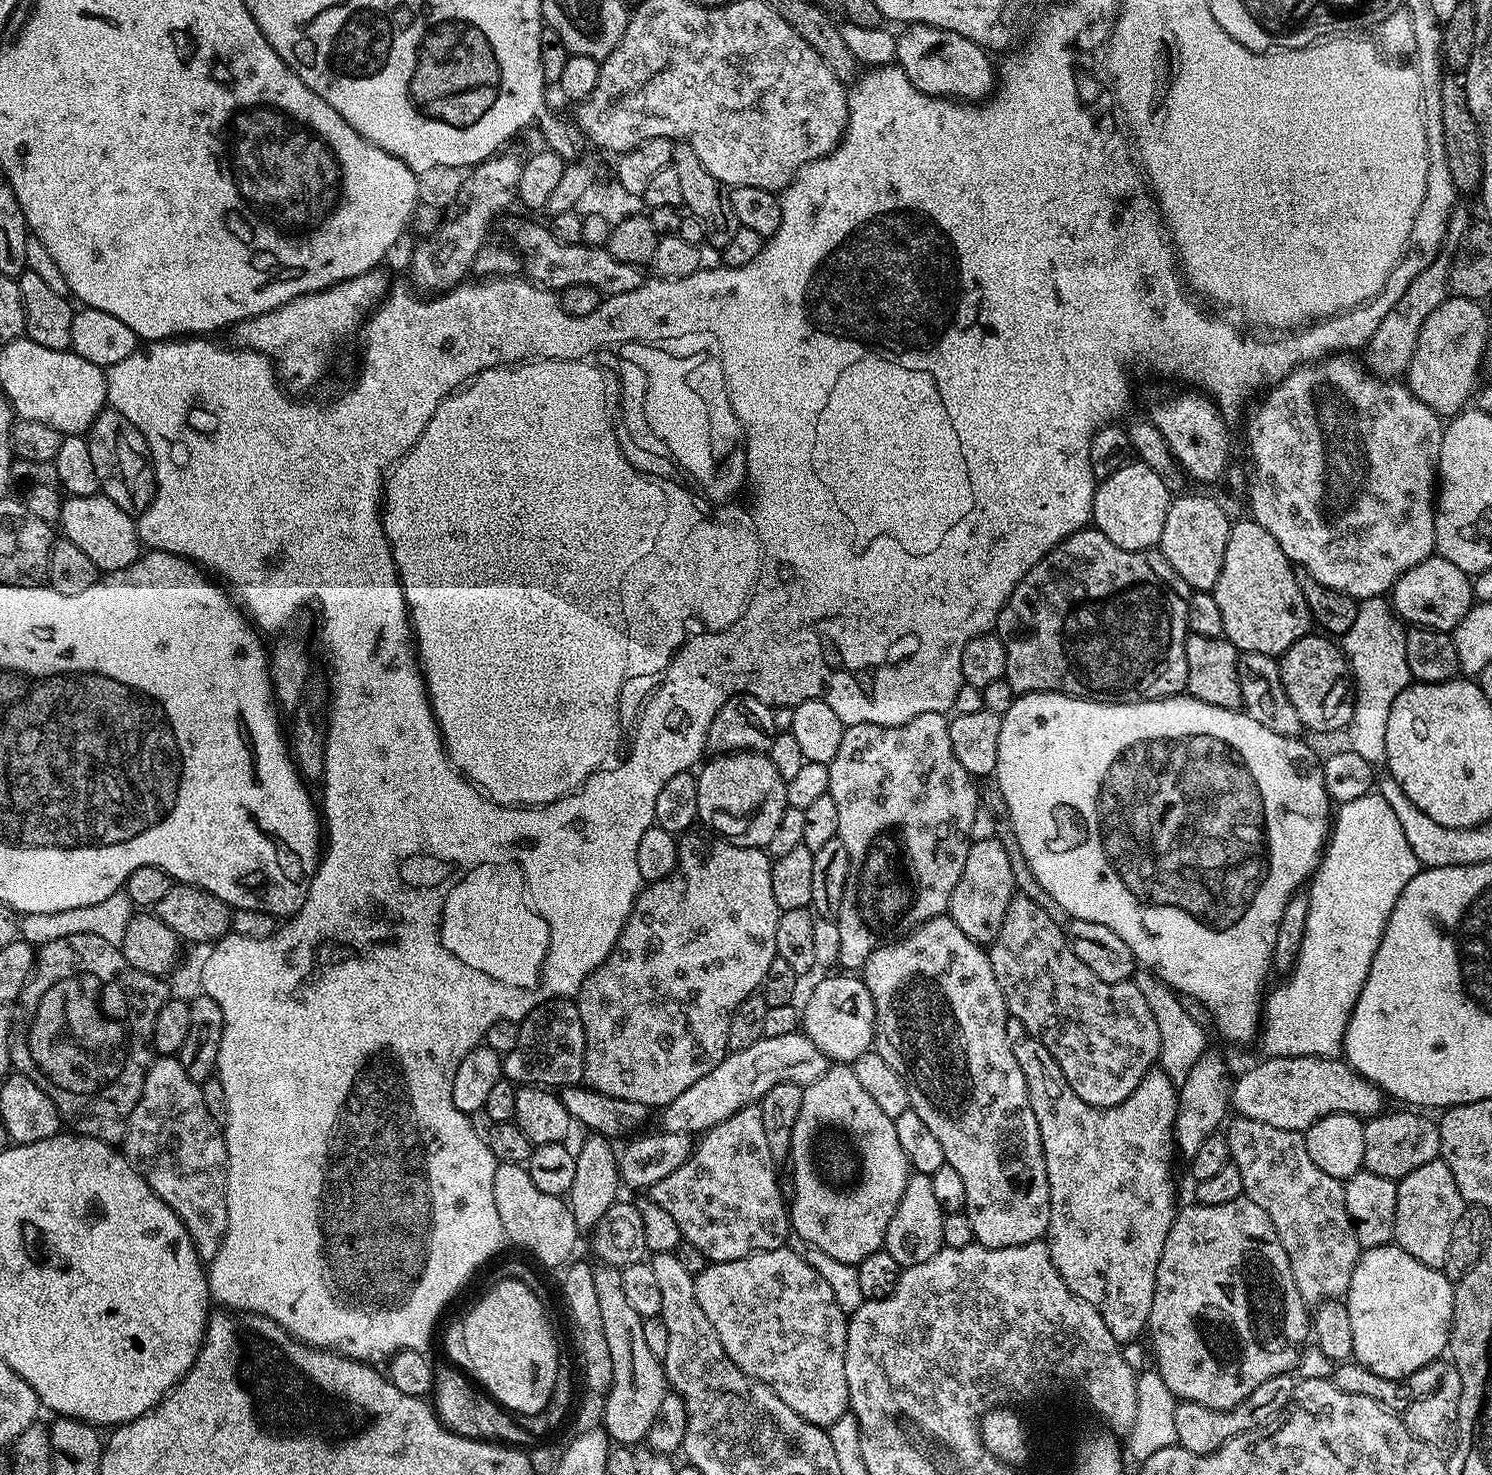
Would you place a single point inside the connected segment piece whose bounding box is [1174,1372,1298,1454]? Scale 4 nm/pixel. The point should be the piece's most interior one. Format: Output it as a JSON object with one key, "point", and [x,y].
{"point":[1199,1428]}

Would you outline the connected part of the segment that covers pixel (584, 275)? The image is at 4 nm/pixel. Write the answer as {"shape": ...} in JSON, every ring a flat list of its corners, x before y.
{"shape":[[524,224,516,232,514,247,520,253,522,272,533,284,549,290,563,290,570,286,590,286,600,293,601,297,607,298,618,294,630,294,630,290,638,290,646,279,645,269,639,264,619,261,613,254,608,252,607,247,594,244,563,244,554,238,551,227,540,224]]}

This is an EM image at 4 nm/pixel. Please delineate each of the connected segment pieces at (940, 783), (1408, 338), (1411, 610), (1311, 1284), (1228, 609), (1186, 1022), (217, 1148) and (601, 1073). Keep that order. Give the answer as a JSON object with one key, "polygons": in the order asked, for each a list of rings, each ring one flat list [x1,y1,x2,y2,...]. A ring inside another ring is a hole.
{"polygons":[[[935,712,918,714,918,718,893,728,849,724,838,754,828,765,828,793,838,806,836,835,848,855,848,877,834,918,838,926,838,964,844,967,841,969,863,969,875,948,907,936,919,924,948,911,950,894,954,894,954,886,962,878,962,866,966,866,976,808,978,812,978,784,954,758,948,721,945,713]],[[1463,206,1453,208,1448,232,1444,235,1444,251,1438,254,1433,264,1422,270,1422,274,1418,274,1418,278,1414,278,1414,282,1410,282,1410,286,1406,286,1406,294,1398,298,1394,310,1390,310,1390,314,1382,318,1378,330,1374,330,1372,341,1366,345,1368,352,1366,364,1375,375,1381,378,1396,378,1399,377,1399,372,1400,375,1407,373,1410,358,1414,358,1414,350,1418,346,1418,334,1422,334,1422,326,1426,326,1430,314,1434,314,1434,310,1438,310,1438,306,1442,306,1442,302,1450,295,1448,279,1452,269,1453,253,1459,248,1460,241,1463,240,1464,233,1469,227,1467,210]],[[1433,554,1396,579,1390,593,1390,603,1401,621,1409,625,1451,633,1474,605,1472,580,1469,573,1458,570,1454,562]],[[1241,1115,1235,1119,1229,1119,1226,1124,1232,1155,1230,1162,1238,1174,1242,1174,1244,1196,1262,1206,1270,1222,1274,1222,1274,1230,1286,1250,1286,1258,1290,1258,1290,1270,1294,1274,1298,1294,1302,1294,1304,1303,1308,1306,1343,1297,1348,1291,1350,1274,1354,1274,1354,1266,1362,1251,1354,1234,1354,1226,1346,1214,1343,1183,1330,1178,1330,1174,1325,1174,1323,1170,1318,1170,1318,1166,1314,1166,1310,1154,1306,1154,1303,1132,1278,1130,1278,1126,1266,1126,1266,1122,1254,1122]],[[1251,518,1232,524,1230,538,1226,542,1226,558,1222,558,1222,574,1218,574,1218,582,1211,594,1222,613,1223,639,1232,643,1239,653,1253,652,1279,658,1285,650,1294,646,1294,642,1298,642,1298,638,1309,635,1313,627,1306,598,1302,598,1302,590,1296,581,1296,568,1286,558,1282,546,1274,542,1274,534]],[[1138,968,1132,981,1146,998,1150,1011,1154,1013,1154,1023,1158,1025,1160,1039,1158,1067,1169,1076,1173,1084,1178,1086,1186,1078,1186,1074,1190,1074,1190,1070,1194,1070,1196,1063,1209,1051,1208,1036,1204,1033,1203,1026,1199,1024,1201,1021,1190,1014,1188,1004,1151,971]],[[176,1056,153,1059,138,1098,138,1106,128,1119,128,1133,122,1141,128,1161,144,1181,178,1214,194,1242,201,1261,211,1262,218,1254,228,1229,226,1218,226,1178,228,1151,222,1125,210,1118,202,1087,186,1074]],[[689,830,679,837,677,843,677,864,668,876,641,887,630,918,616,943,616,949,590,973,580,986,574,999,578,1014,582,1018,586,1050,584,1051,584,1080,587,1087,614,1098,626,1098,630,1102,647,1104,649,1109,660,1110,664,1105,674,1102,689,1086,694,1086,702,1074,710,1074,718,1062,722,1062,728,1052,726,1030,730,1030,730,1014,738,1010,738,1002,753,995,763,985,766,969,776,957,776,935,780,907,774,902,772,885,772,860,762,848,734,846,708,830]]]}

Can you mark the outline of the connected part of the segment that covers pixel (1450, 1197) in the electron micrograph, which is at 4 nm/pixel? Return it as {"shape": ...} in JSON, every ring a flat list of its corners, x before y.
{"shape":[[1437,1158,1426,1162,1426,1166,1418,1166,1418,1170,1410,1170,1410,1174,1402,1177,1397,1185,1398,1210,1394,1210,1394,1234,1392,1235,1396,1247,1406,1250,1410,1258,1418,1258,1431,1268,1443,1269,1446,1254,1450,1250,1450,1242,1456,1237,1458,1229,1466,1216,1466,1201,1458,1190,1458,1182,1454,1182,1454,1174,1450,1174,1450,1166]]}

